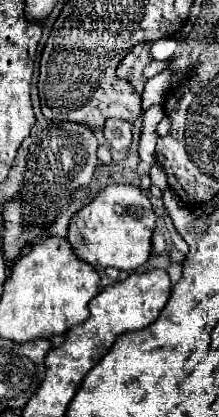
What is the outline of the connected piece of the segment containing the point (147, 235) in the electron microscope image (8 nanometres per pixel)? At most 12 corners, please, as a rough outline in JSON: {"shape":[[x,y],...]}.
{"shape":[[111,184],[67,240],[93,268],[133,272],[155,230],[149,198]]}

